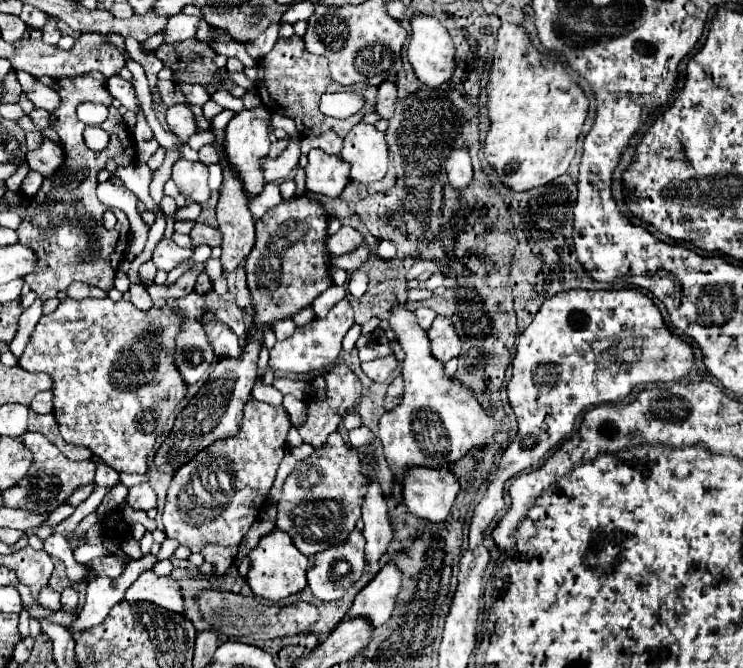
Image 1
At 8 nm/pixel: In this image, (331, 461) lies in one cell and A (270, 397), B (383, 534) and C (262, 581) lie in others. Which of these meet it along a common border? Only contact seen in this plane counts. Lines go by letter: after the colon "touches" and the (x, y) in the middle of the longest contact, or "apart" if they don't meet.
A: apart
B: touches (364, 497)
C: touches (293, 543)

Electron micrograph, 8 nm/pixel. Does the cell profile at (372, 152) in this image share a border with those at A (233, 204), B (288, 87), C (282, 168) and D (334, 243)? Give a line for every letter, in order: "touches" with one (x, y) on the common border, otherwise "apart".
A: apart
B: touches (351, 128)
C: apart
D: apart

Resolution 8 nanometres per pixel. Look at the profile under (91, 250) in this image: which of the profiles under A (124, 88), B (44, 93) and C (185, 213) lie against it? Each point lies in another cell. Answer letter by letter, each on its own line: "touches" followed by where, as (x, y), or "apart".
A: touches (105, 89)
B: touches (60, 101)
C: apart

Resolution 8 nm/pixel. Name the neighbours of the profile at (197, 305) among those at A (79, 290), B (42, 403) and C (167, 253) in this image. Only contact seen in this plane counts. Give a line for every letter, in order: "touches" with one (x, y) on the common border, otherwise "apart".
A: touches (86, 298)
B: touches (52, 401)
C: apart

